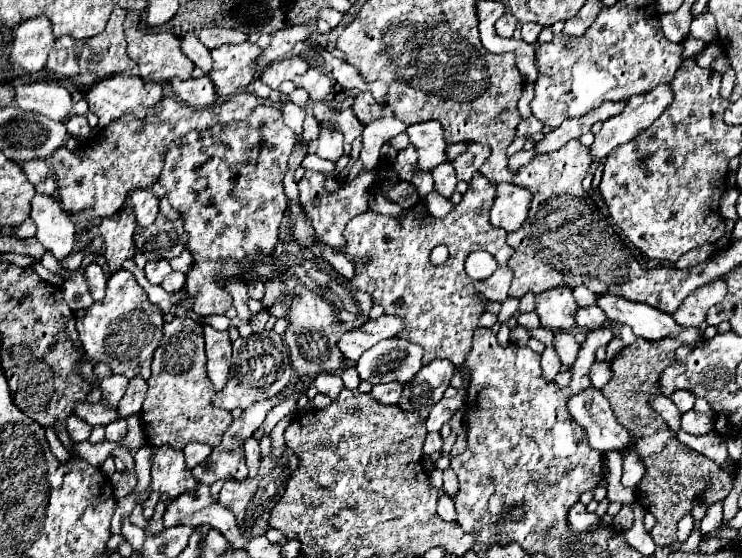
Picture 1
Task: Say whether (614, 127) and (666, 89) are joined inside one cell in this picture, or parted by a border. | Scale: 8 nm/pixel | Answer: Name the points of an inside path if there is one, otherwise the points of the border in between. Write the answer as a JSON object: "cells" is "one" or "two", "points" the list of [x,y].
{"cells":"one","points":[[653,109]]}

